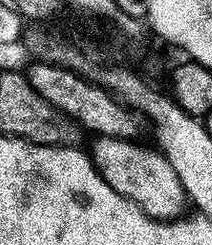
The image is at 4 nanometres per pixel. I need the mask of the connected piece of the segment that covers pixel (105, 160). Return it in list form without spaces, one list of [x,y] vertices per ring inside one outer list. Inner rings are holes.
[[[96,136],[89,147],[90,158],[100,176],[117,194],[135,202],[148,217],[157,220],[174,220],[187,205],[185,189],[160,150],[139,144],[139,141],[121,137]]]

